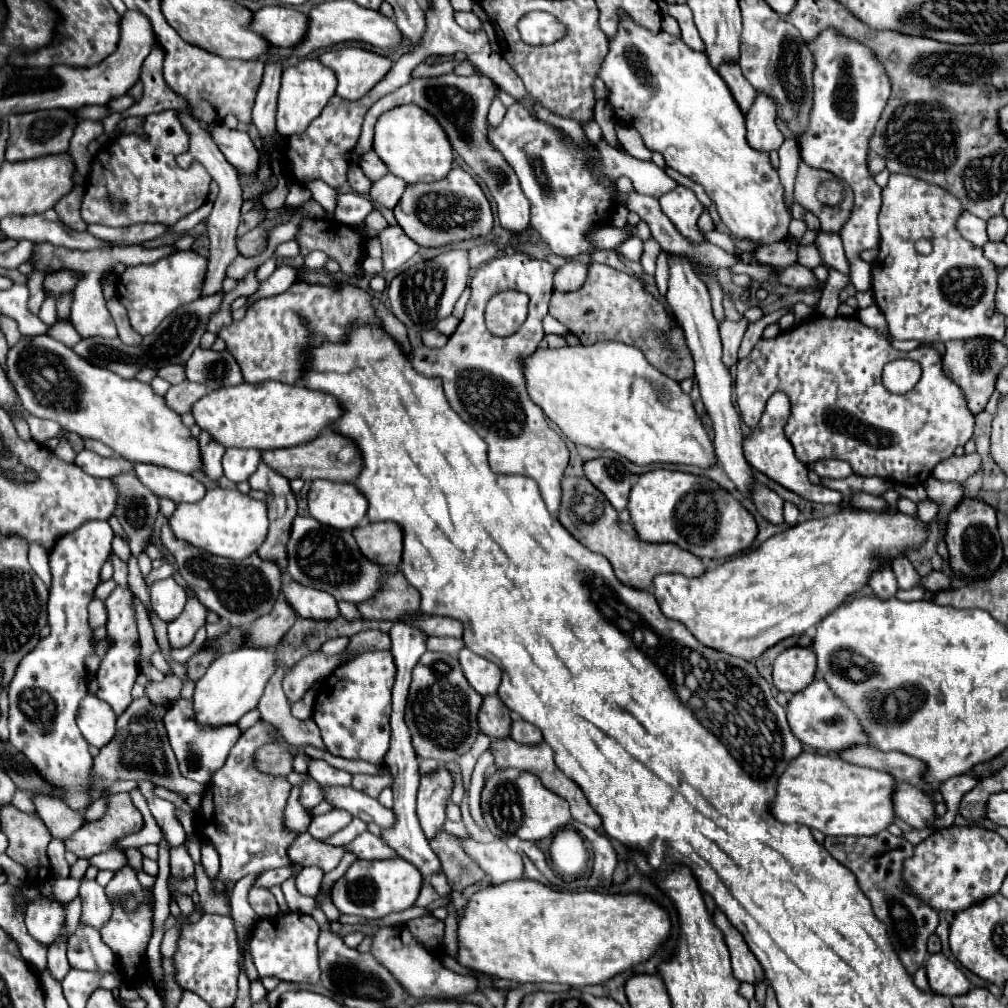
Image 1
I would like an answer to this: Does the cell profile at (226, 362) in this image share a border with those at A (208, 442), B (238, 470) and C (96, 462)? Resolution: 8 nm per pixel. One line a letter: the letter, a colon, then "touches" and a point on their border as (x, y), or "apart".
A: apart
B: apart
C: apart

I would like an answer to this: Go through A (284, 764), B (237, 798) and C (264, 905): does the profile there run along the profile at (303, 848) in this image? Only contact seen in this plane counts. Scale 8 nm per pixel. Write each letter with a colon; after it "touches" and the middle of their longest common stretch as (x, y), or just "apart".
A: apart
B: touches (289, 848)
C: apart

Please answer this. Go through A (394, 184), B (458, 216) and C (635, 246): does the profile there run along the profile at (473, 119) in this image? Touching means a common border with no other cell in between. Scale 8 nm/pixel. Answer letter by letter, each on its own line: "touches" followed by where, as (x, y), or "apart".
A: apart
B: touches (473, 175)
C: apart

